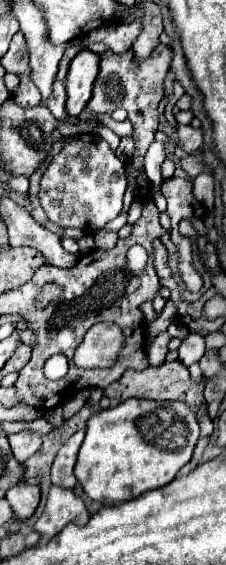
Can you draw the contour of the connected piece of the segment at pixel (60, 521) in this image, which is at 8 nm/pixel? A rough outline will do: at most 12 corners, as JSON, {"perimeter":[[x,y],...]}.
{"perimeter":[[51,485],[35,531],[57,535],[67,523],[85,525],[89,513],[71,489]]}

